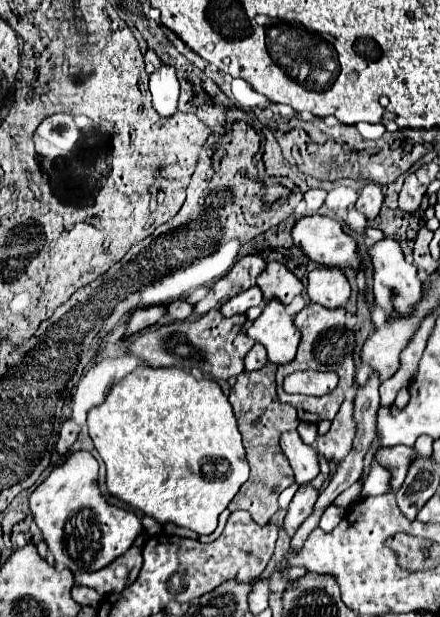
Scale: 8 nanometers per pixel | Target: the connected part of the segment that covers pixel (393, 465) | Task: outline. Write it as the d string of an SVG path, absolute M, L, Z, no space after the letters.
M394 446L394 448L380 448L376 456L382 464L392 472L392 490L398 490L408 474L412 460L416 458L416 450L410 446Z

